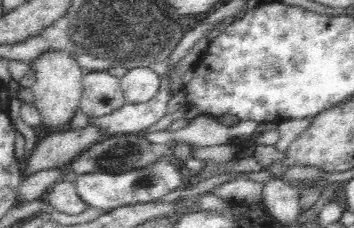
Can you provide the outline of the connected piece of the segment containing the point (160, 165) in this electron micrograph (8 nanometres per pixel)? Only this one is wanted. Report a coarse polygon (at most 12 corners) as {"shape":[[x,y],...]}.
{"shape":[[167,158],[119,174],[77,174],[88,207],[155,202],[179,189]]}

